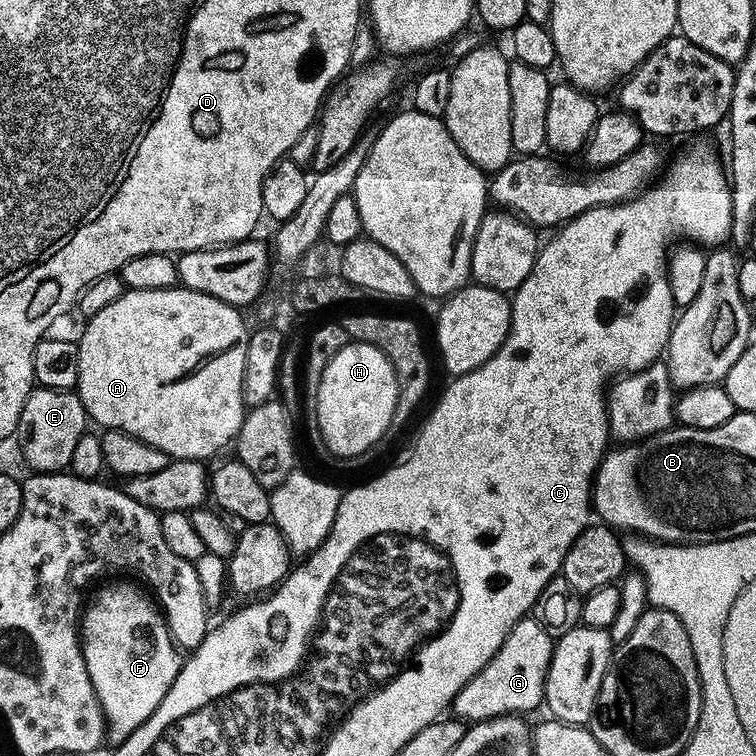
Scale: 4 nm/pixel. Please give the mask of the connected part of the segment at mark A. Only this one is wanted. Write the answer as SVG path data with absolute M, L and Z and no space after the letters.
M183 286L162 289L134 289L125 290L106 310L98 310L98 314L87 317L84 333L78 336L78 382L75 391L80 397L89 421L101 424L101 429L125 432L137 436L142 442L162 450L172 460L199 460L207 461L207 456L220 452L224 447L231 445L240 434L240 427L246 415L244 403L244 371L246 350L250 328L244 325L245 313L232 304L222 302L210 294L195 292Z

